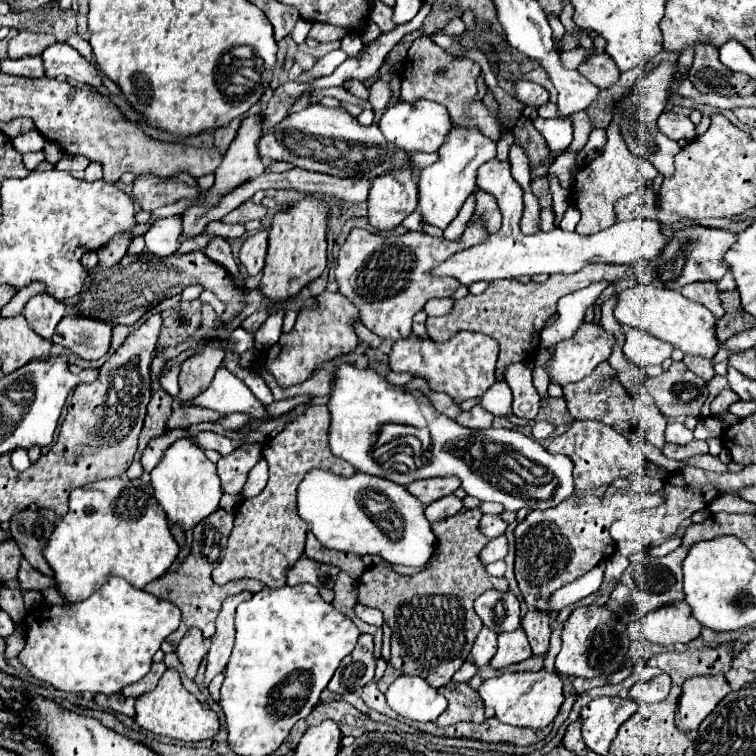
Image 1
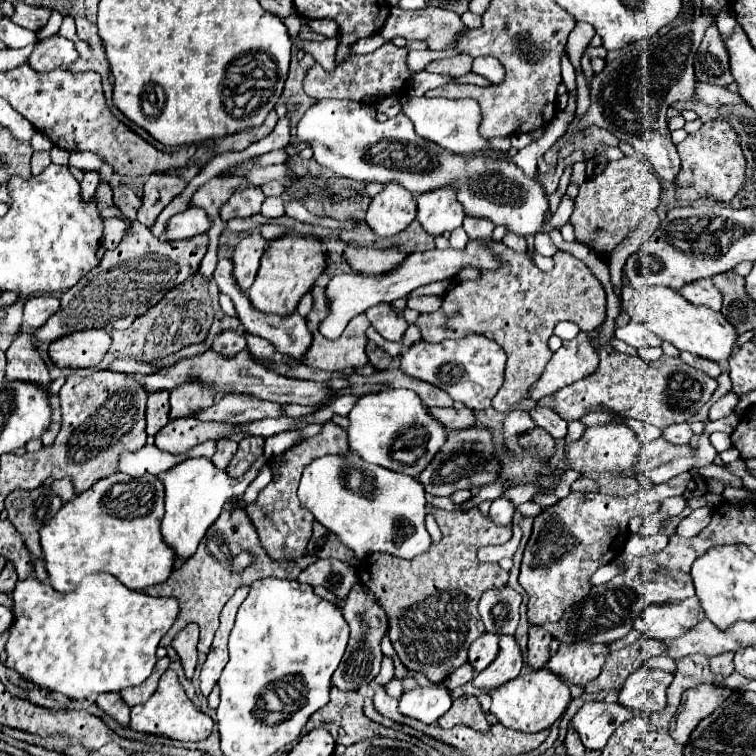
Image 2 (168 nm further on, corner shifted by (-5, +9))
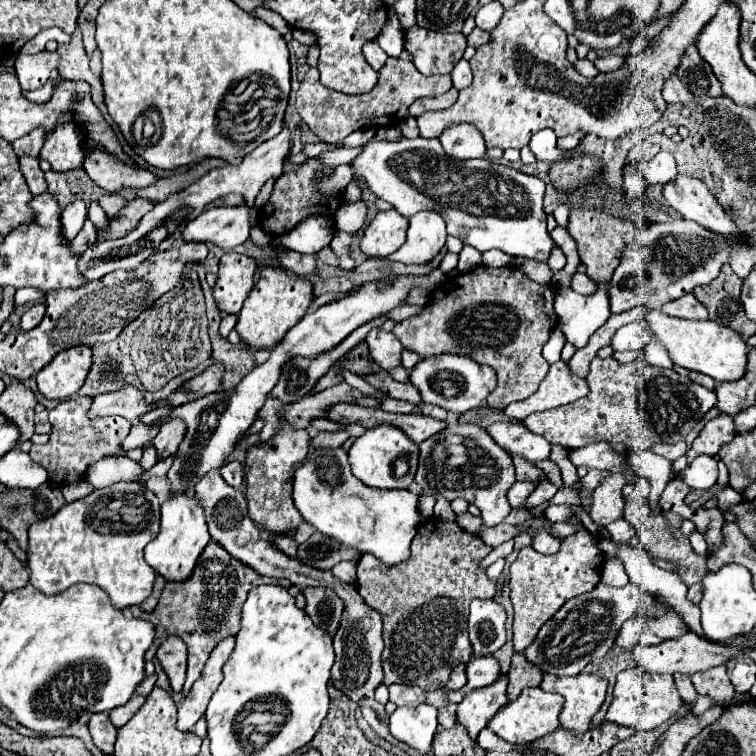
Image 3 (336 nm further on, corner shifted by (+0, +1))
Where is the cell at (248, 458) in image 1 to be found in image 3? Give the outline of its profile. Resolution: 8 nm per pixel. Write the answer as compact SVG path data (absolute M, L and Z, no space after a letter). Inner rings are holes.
M228 461L228 463L222 467L220 473L222 473L222 477L224 477L224 481L226 481L228 485L240 489L240 485L242 485L242 471L244 471L244 465L242 465L242 463L238 463L238 461Z

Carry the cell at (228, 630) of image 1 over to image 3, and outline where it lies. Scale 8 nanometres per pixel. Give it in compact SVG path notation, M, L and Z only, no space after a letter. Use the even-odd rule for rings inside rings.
M230 635L228 639L222 639L210 653L202 669L202 675L194 681L192 689L188 691L184 701L178 705L178 729L180 731L190 731L192 725L204 715L208 699L212 697L212 691L216 691L216 687L220 685L222 665L224 665L224 659L228 659L228 655L232 653L232 647L234 647L234 637Z

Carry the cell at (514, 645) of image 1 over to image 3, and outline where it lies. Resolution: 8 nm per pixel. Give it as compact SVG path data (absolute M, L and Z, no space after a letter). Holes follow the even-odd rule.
M500 673L494 683L468 691L464 701L458 705L458 723L464 723L464 727L468 727L472 739L478 737L478 733L486 727L488 719L506 703L506 687L508 675Z

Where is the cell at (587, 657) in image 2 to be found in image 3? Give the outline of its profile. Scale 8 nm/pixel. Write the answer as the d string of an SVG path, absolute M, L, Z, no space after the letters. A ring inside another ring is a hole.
M580 673L576 677L558 677L558 675L544 675L540 687L544 691L560 693L566 703L560 713L560 725L564 729L584 733L590 727L592 715L604 703L608 683L590 683L588 675Z

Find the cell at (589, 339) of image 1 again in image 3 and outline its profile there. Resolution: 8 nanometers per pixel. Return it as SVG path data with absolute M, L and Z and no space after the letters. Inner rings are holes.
M560 359L554 365L550 365L548 375L544 377L544 381L540 383L534 395L530 395L524 401L510 403L504 409L504 413L512 419L522 421L532 411L546 411L552 407L560 407L560 405L566 405L584 397L586 393L588 393L588 381L574 375L568 363Z

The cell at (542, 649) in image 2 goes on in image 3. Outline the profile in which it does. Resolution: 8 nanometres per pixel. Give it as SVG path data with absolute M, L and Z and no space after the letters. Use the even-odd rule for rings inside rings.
M518 651L512 657L512 667L508 671L508 679L510 679L510 683L508 683L508 701L512 701L522 693L522 689L540 685L542 671L538 671L538 667L534 663L530 663L522 651Z

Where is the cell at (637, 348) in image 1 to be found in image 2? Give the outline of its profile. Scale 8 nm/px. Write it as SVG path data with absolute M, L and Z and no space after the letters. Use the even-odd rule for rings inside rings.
M629 321L623 327L617 327L615 329L615 337L625 341L627 345L631 345L635 349L641 349L641 347L647 347L647 345L651 345L651 347L659 347L661 345L661 339L657 335L653 335L645 325L633 323L633 321Z

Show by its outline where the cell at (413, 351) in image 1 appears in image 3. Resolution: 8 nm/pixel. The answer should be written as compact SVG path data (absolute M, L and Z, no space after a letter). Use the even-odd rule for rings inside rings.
M434 355L418 361L410 371L410 383L420 391L426 403L434 403L452 413L466 413L486 403L486 397L496 389L496 371L490 365L480 365L460 355Z

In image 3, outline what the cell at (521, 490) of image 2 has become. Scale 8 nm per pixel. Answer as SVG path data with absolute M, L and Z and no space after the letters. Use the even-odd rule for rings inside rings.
M542 481L542 483L534 489L534 493L528 495L528 499L526 499L526 507L536 507L536 505L540 505L540 503L552 499L556 491L558 491L558 487L556 487L554 483L550 483L550 481Z

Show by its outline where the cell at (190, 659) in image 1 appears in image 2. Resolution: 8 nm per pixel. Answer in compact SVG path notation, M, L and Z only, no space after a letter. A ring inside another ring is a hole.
M189 623L183 631L179 631L173 639L173 649L177 651L181 665L185 669L185 677L191 679L197 663L197 641L199 641L199 627L195 623Z

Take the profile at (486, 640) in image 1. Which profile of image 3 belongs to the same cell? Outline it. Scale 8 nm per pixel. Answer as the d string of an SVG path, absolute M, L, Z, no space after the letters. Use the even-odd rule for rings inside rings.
M492 655L474 657L466 665L466 675L468 675L468 683L466 683L468 689L486 687L488 683L492 683L492 681L498 679L498 675L500 675L500 663Z

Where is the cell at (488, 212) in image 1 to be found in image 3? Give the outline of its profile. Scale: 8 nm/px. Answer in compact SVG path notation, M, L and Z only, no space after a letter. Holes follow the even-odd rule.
M480 265L462 277L454 277L446 281L442 287L438 287L432 295L432 301L424 307L424 313L404 319L394 327L396 339L404 345L404 349L410 349L418 353L420 357L432 357L440 353L456 353L466 355L478 363L492 365L498 373L498 387L488 397L488 405L492 409L504 409L514 401L530 397L540 381L546 377L546 359L542 357L542 347L550 339L550 333L556 327L556 311L554 311L554 297L556 289L548 283L536 283L528 279L518 267L488 267Z

